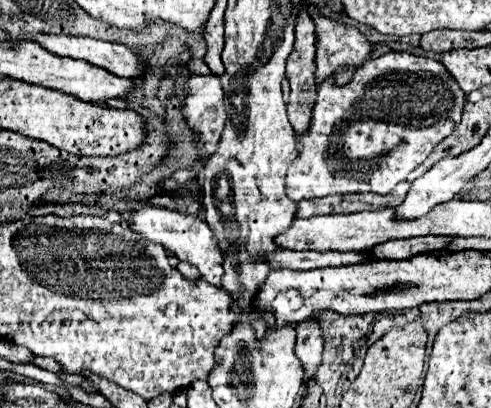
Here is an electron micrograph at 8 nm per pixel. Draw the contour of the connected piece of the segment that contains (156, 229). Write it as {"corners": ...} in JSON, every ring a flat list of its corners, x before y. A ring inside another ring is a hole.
{"corners":[[146,204,132,212,128,226,134,232,148,238,150,242,156,242,156,244,164,246,166,250,170,250,174,256,178,256,178,260,186,260,186,262,194,264,200,270,202,278,208,280,210,284,220,284,220,278,224,276,224,268,222,268,224,258,222,258,222,250,218,246,218,238,212,232,212,228,206,224,204,218,190,216,190,214,184,216,184,214,178,214,176,210]]}

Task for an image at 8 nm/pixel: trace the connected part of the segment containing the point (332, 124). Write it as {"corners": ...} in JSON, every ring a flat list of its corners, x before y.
{"corners":[[388,52,368,60,354,72,352,82,346,86,332,86,332,82,326,80,316,96,312,122,298,138,298,156,286,174,288,198,300,202,328,194,388,194,454,130,460,122,464,102,466,96,460,86,438,60,408,52]]}

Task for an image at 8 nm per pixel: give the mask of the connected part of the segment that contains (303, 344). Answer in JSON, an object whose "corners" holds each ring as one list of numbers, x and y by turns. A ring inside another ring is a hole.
{"corners":[[306,320,296,324,296,348,294,354,298,356,304,368,304,382,310,382,322,362,322,328,316,320]]}

